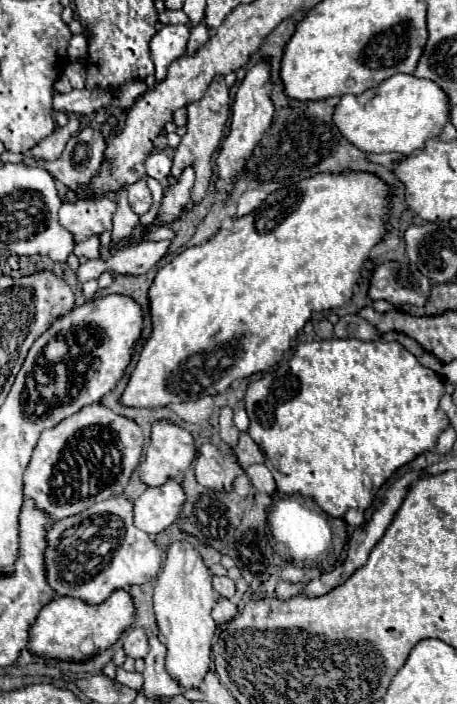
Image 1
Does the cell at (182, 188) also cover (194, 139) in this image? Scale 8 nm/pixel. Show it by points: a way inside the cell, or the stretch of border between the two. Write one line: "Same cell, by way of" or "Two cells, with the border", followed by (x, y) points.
Two cells, with the border (166, 185), (168, 187), (176, 185), (184, 169), (192, 166), (195, 171), (195, 181), (190, 191), (190, 205)

